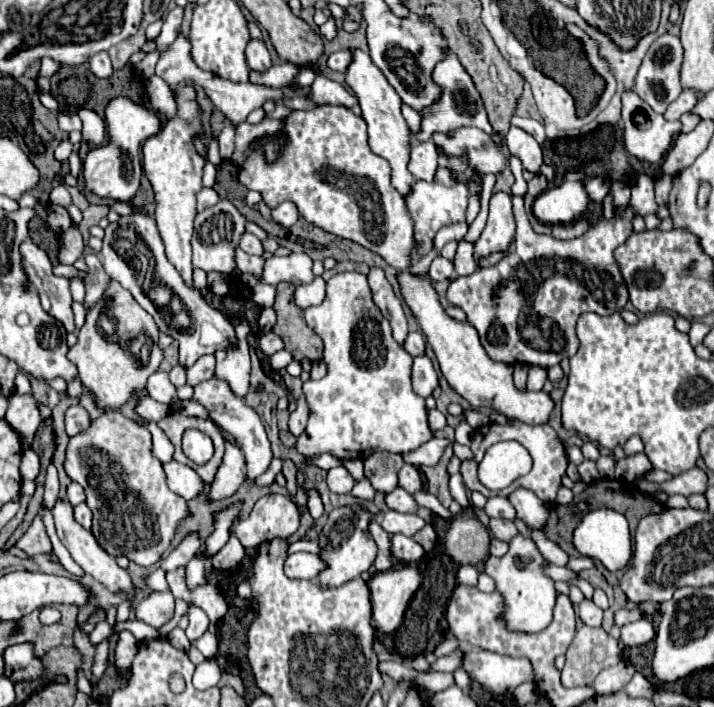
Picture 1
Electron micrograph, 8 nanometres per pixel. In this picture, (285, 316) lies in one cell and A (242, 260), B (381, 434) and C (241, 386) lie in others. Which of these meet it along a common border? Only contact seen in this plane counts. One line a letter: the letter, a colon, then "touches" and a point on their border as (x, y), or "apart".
A: apart
B: touches (318, 335)
C: apart

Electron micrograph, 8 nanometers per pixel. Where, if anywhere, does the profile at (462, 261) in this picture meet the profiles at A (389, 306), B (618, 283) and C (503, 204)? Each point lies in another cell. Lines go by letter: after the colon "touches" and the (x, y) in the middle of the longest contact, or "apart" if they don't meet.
A: apart
B: touches (468, 274)
C: touches (473, 254)

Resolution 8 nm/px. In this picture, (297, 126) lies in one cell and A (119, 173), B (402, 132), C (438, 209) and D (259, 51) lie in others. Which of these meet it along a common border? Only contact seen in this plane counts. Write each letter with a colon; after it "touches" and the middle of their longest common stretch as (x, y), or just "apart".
A: apart
B: touches (383, 158)
C: touches (411, 218)
D: apart

